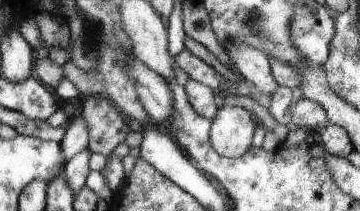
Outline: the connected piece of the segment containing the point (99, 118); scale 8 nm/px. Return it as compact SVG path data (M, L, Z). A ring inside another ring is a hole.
M105 95L87 96L79 112L88 123L88 148L93 154L110 156L130 132L129 118Z

